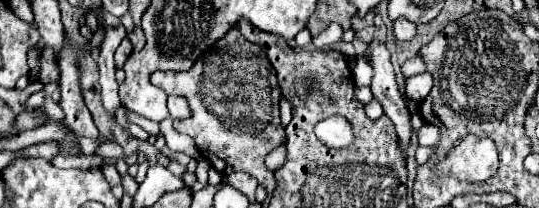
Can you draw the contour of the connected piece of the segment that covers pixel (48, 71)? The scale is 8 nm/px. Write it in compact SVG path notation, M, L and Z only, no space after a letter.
M43 47L41 51L41 61L39 61L39 71L35 75L29 73L29 83L59 83L59 67L55 53L49 47Z

